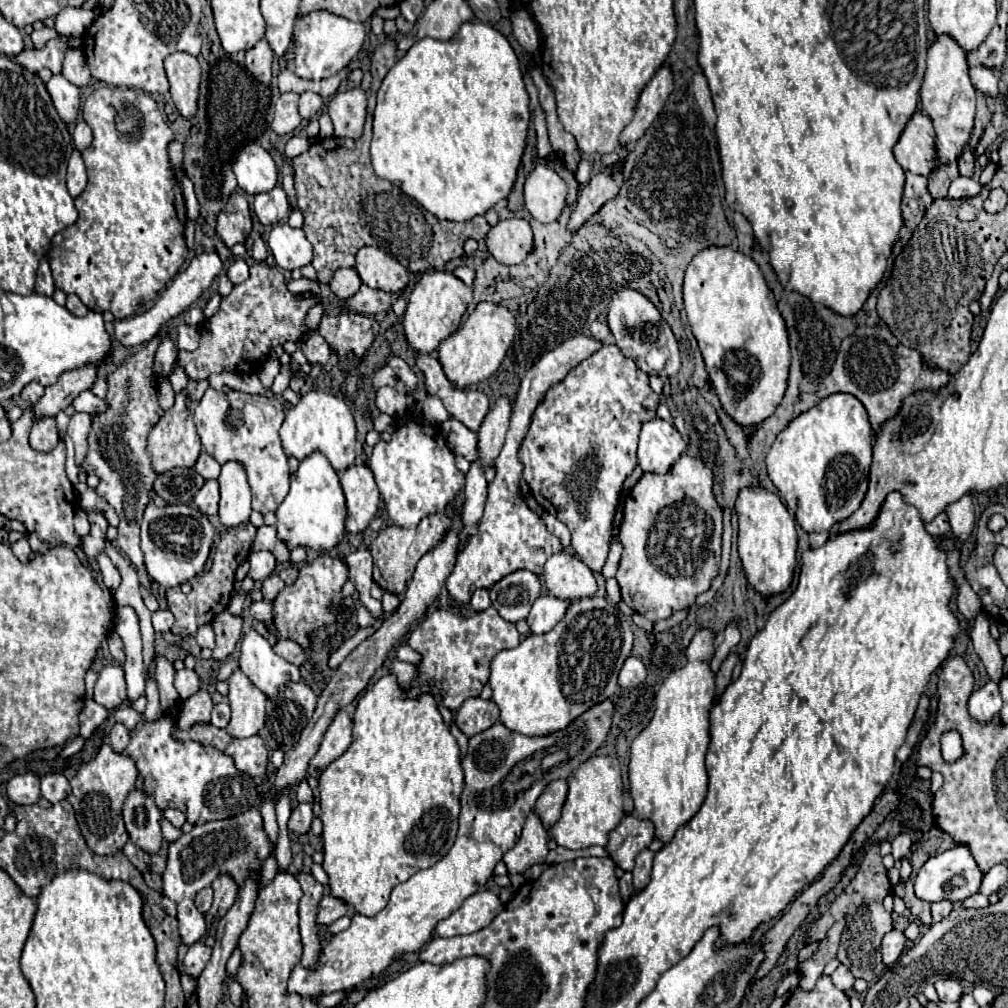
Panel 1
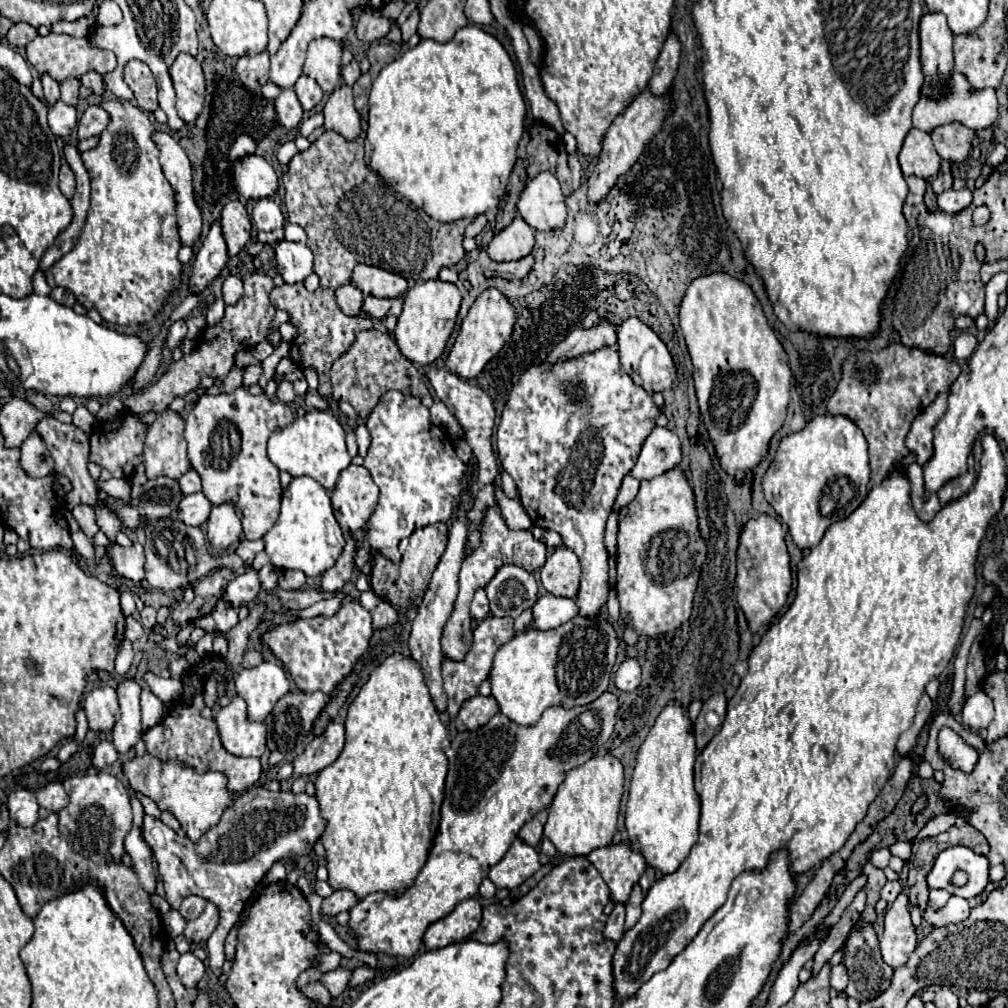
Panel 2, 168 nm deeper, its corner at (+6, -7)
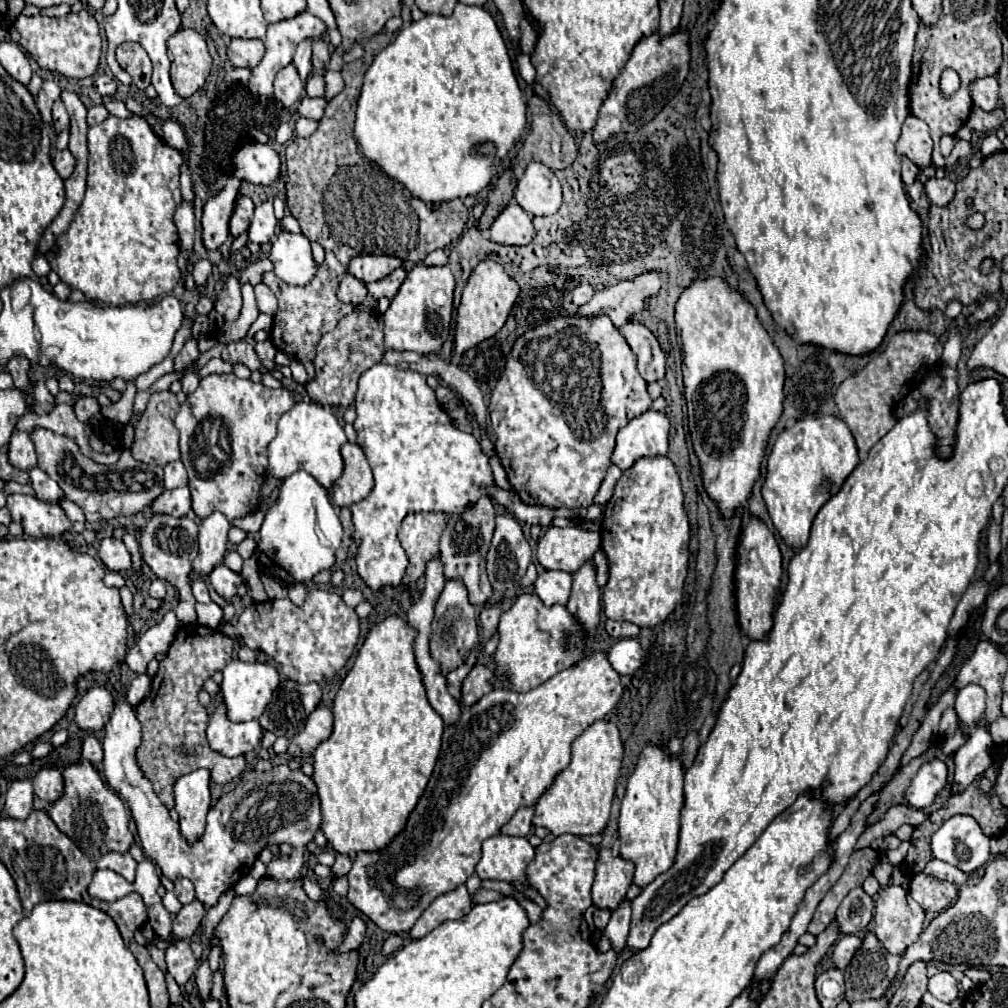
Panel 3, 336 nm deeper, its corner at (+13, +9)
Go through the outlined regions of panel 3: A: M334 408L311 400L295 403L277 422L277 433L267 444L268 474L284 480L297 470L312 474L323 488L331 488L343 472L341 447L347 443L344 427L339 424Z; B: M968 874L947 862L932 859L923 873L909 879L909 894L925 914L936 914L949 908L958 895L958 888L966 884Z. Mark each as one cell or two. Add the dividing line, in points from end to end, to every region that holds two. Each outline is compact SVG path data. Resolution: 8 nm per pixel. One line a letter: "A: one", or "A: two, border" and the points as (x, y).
A: one
B: two, border (923, 873), (932, 875), (937, 879), (949, 881), (958, 887)

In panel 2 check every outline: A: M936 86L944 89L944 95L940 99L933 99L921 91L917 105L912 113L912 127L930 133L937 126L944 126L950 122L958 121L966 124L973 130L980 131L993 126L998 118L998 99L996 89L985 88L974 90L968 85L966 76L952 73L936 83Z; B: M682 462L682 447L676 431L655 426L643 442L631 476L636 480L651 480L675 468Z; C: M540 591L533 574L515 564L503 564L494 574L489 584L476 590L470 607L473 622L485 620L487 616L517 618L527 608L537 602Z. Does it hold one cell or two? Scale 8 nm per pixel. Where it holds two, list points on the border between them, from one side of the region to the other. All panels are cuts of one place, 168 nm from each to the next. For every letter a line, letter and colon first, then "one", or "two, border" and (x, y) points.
A: one
B: one
C: two, border (484, 587), (483, 589), (489, 602), (490, 614)

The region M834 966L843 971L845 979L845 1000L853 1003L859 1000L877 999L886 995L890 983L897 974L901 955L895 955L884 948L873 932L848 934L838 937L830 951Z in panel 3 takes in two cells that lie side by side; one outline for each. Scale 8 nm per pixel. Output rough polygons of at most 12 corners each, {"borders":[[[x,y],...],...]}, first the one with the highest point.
{"borders":[[[873,932],[843,970],[845,1000],[886,995],[901,955]],[[860,934],[839,936],[830,951],[834,966],[845,970],[862,945]]]}

